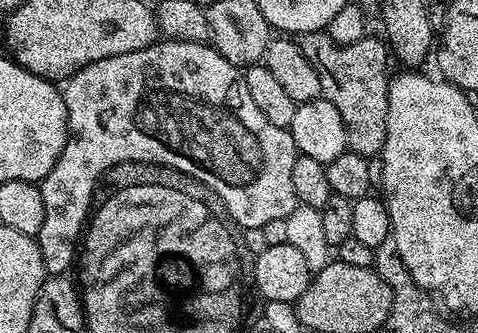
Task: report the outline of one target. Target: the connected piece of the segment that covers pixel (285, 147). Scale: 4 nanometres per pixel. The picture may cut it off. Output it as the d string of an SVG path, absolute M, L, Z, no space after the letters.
M163 38L150 44L148 48L117 54L113 58L101 58L101 62L93 62L89 66L85 66L80 72L74 72L69 77L62 85L61 91L67 111L67 141L61 150L61 158L57 158L53 170L49 170L49 174L45 174L45 178L39 184L41 198L45 202L45 222L41 225L37 239L41 250L43 270L47 276L61 276L70 273L70 268L72 271L77 260L76 232L79 229L80 220L83 219L83 212L86 211L86 205L93 200L96 185L106 172L113 166L125 162L164 164L166 168L176 168L178 172L189 174L197 182L201 182L206 188L217 194L217 198L240 229L263 228L265 222L286 220L288 214L295 208L297 201L293 194L293 162L297 153L290 131L281 126L273 126L273 122L269 122L269 118L265 118L265 114L261 114L261 110L257 110L257 106L249 94L249 86L245 86L243 81L243 72L235 65L230 64L210 43Z

